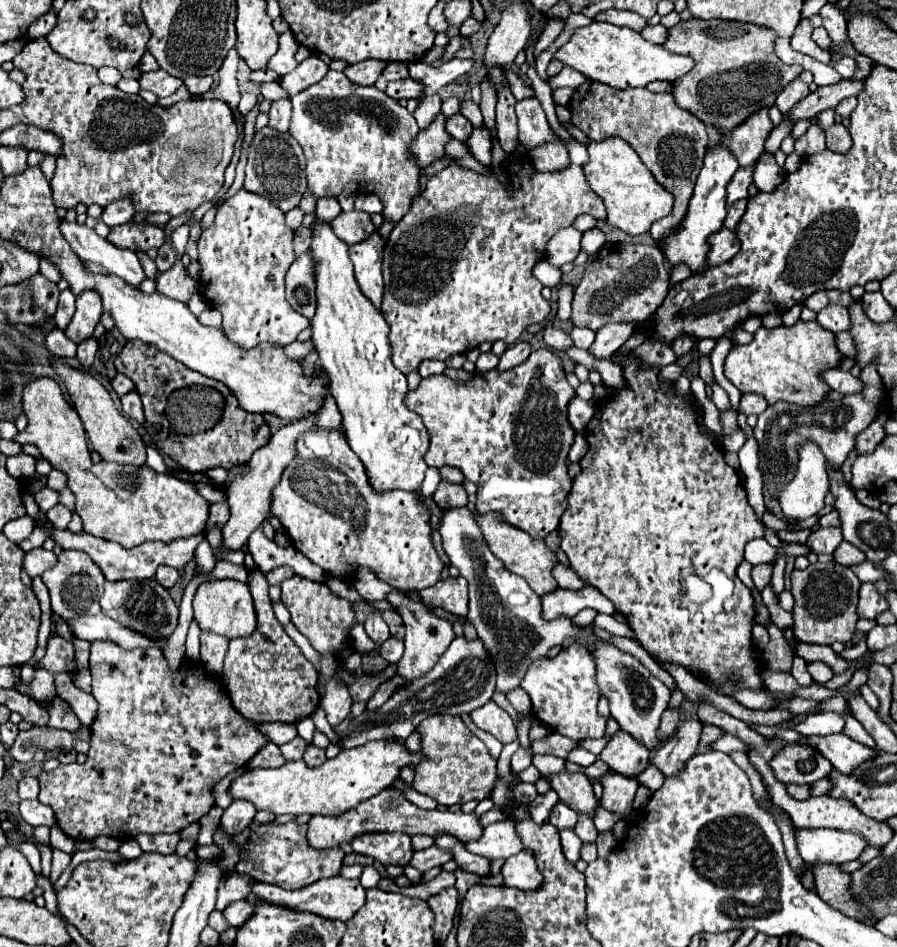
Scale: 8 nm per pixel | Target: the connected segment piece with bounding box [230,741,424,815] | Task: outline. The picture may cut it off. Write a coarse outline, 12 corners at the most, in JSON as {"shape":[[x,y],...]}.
{"shape":[[398,741],[232,781],[276,815],[340,815],[424,759]]}

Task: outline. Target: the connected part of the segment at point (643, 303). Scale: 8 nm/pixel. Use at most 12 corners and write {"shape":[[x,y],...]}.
{"shape":[[608,243],[570,319],[592,331],[646,321],[668,295],[656,245]]}

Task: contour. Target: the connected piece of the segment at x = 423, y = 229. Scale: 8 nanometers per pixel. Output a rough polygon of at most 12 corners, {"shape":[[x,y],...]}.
{"shape":[[448,165],[384,247],[404,375],[550,313],[532,275],[582,167]]}

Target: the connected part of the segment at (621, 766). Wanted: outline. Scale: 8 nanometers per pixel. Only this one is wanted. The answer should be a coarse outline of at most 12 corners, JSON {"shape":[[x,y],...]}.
{"shape":[[618,731],[600,759],[610,771],[638,777],[650,753]]}

